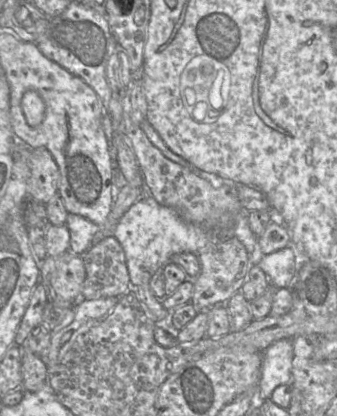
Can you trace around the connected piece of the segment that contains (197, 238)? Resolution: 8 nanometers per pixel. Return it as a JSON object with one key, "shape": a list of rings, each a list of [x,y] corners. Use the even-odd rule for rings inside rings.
{"shape":[[[143,195],[120,218],[113,236],[121,244],[129,271],[131,288],[141,284],[141,272],[147,271],[153,275],[163,267],[174,254],[191,252],[198,255],[198,251],[210,244],[217,244],[227,237],[235,236],[251,255],[256,249],[258,237],[251,231],[247,213],[242,210],[235,218],[232,231],[207,230],[204,227],[190,223],[183,219],[176,210],[159,204],[150,195]]]}

